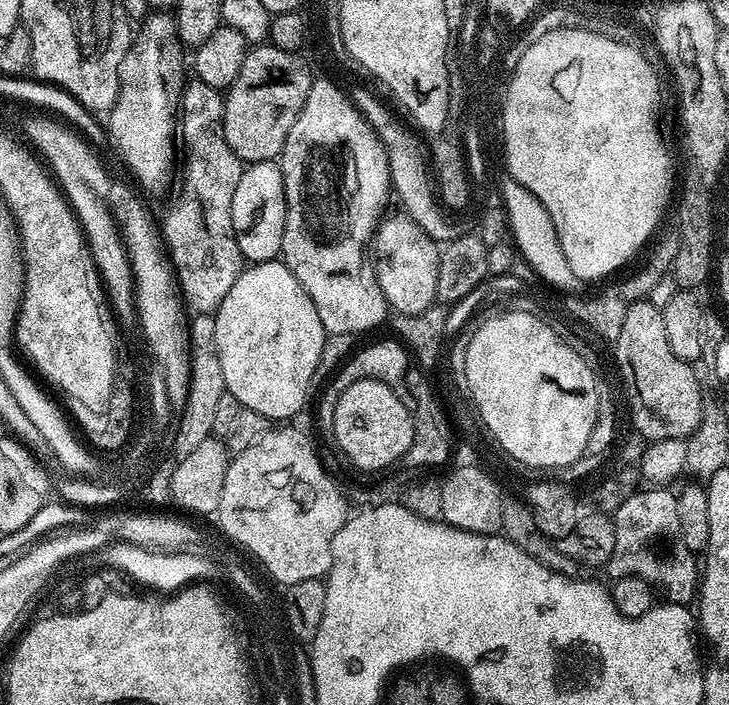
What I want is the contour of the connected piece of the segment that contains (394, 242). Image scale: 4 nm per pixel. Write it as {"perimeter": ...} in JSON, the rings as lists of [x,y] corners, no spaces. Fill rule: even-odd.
{"perimeter":[[[403,214],[381,219],[373,235],[373,245],[378,249],[378,277],[389,307],[399,315],[424,314],[435,303],[437,268],[440,246],[422,229]]]}

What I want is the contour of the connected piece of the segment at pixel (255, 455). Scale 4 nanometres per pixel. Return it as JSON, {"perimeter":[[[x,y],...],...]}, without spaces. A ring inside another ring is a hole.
{"perimeter":[[[280,426],[277,430],[271,430],[265,433],[260,439],[254,441],[248,449],[242,450],[240,453],[233,455],[228,462],[226,470],[226,482],[222,486],[222,498],[220,499],[220,507],[218,509],[218,517],[220,516],[220,524],[224,527],[224,532],[236,544],[241,544],[245,548],[245,553],[254,555],[260,559],[260,564],[277,580],[281,586],[289,584],[297,584],[298,582],[306,582],[307,580],[319,580],[327,577],[330,566],[332,565],[332,539],[334,534],[338,534],[338,530],[342,530],[342,526],[348,521],[350,509],[348,509],[348,500],[344,497],[344,492],[338,485],[332,481],[330,473],[324,469],[324,464],[320,461],[320,456],[316,453],[316,448],[312,445],[312,440],[304,432],[299,432],[296,428],[288,428],[292,426]]]}

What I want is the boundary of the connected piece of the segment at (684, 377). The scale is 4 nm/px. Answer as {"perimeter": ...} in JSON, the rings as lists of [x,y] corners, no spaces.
{"perimeter":[[[646,299],[636,300],[627,305],[621,333],[614,343],[616,349],[614,364],[622,368],[625,384],[630,380],[636,380],[636,384],[632,384],[632,389],[627,391],[636,392],[636,415],[630,418],[631,427],[644,428],[643,439],[648,442],[666,438],[682,440],[691,436],[700,425],[700,419],[704,417],[706,411],[706,403],[704,404],[704,396],[700,393],[700,380],[692,369],[695,367],[689,361],[678,358],[670,350],[670,344],[666,342],[666,322],[663,311],[657,305],[655,308],[652,303],[651,299]]]}

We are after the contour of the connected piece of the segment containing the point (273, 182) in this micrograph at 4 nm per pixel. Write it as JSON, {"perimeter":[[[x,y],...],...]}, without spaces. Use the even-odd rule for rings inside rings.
{"perimeter":[[[263,160],[245,167],[234,190],[230,218],[234,218],[234,238],[238,238],[238,250],[249,265],[275,260],[280,256],[282,230],[286,226],[286,196],[279,163]]]}

